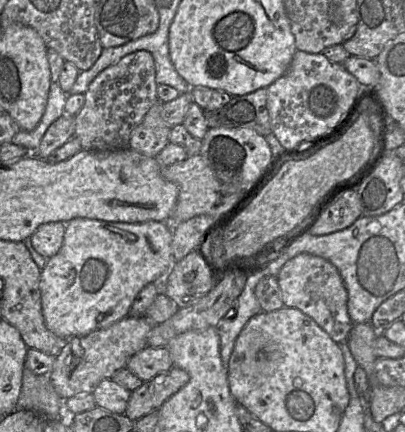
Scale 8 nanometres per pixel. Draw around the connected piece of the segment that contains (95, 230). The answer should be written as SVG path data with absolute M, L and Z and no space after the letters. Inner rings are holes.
M75 218L66 223L59 252L41 270L40 290L46 326L63 339L105 329L129 315L138 293L173 264L173 229L165 222L106 222Z

